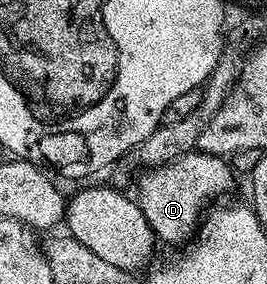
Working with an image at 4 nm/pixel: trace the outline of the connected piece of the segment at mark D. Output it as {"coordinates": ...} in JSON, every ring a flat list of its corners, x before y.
{"coordinates":[[200,150,188,152,158,168,140,173,135,199,151,226,154,237,165,244,186,243,195,233,203,216,203,209,215,198,229,193,237,180,231,164,222,156,209,155]]}

